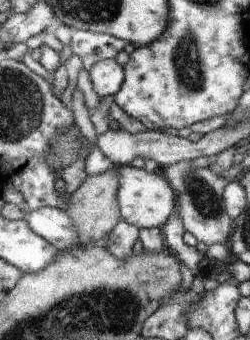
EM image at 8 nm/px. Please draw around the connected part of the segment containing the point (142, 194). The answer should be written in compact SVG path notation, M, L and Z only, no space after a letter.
M132 165L120 166L118 169L116 198L122 219L136 225L139 229L142 227L161 229L177 207L176 193L160 171L151 173L145 168Z

